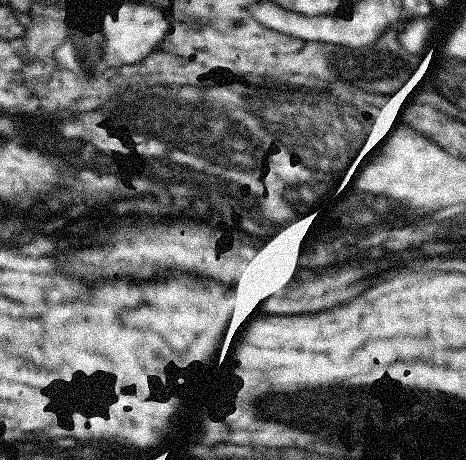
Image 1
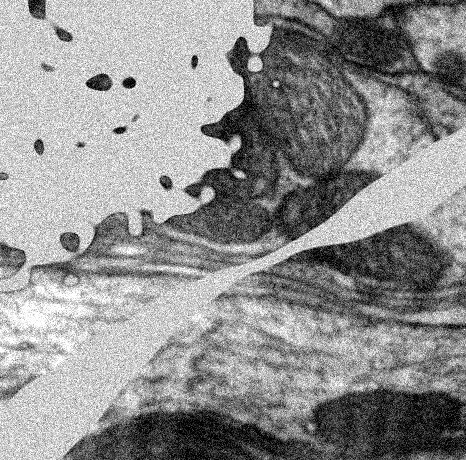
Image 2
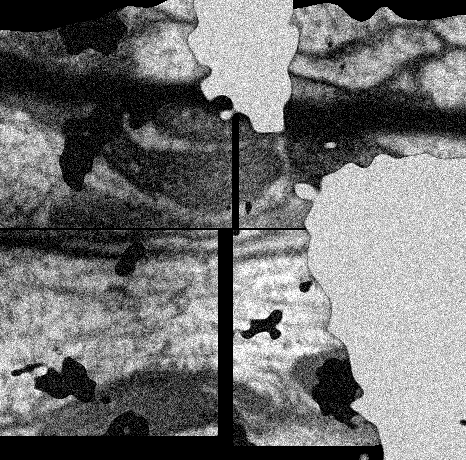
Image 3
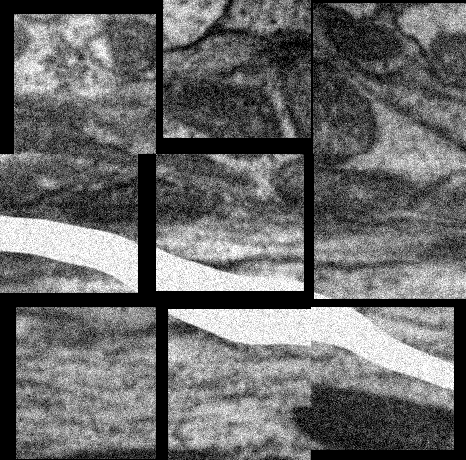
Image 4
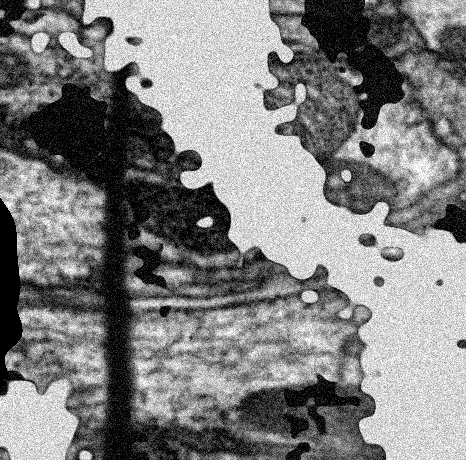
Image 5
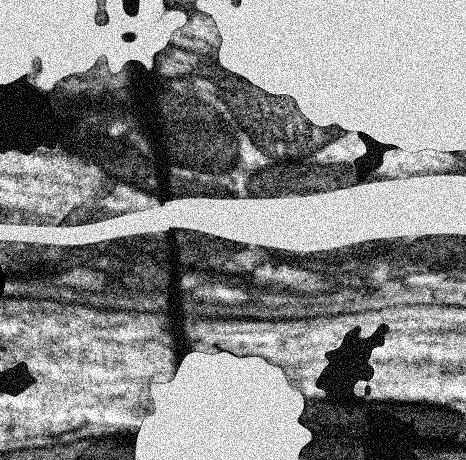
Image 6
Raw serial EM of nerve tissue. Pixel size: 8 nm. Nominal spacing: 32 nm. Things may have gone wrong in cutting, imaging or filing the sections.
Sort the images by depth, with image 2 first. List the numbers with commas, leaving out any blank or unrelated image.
2, 5, 3, 6, 1, 4

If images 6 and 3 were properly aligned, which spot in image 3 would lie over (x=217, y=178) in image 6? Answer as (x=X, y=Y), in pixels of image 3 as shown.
(x=254, y=141)

